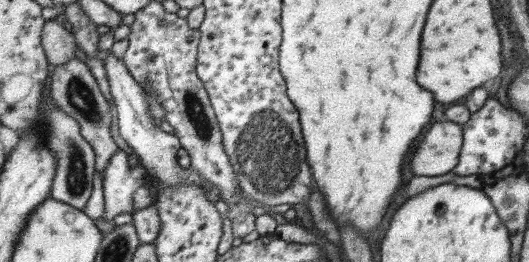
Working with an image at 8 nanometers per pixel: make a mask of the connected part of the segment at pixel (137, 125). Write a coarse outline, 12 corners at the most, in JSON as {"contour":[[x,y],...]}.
{"contour":[[108,50],[118,134],[167,187],[206,186],[176,163],[178,139],[153,126],[143,89]]}

